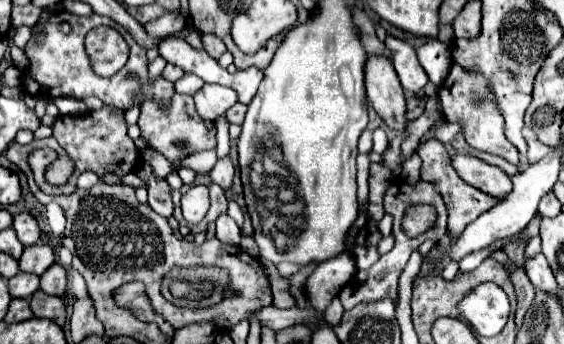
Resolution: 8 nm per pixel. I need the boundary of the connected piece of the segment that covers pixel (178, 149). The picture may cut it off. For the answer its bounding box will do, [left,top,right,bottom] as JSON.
[137,94,217,162]

